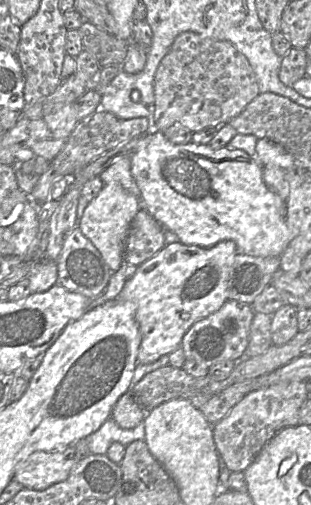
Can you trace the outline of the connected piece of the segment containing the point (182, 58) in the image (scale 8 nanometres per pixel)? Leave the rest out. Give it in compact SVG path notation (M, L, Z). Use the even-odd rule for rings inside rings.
M186 31L175 38L156 71L151 130L162 132L174 125L181 125L190 132L197 132L208 127L219 128L238 116L259 94L256 76L250 63L231 42L214 40Z

